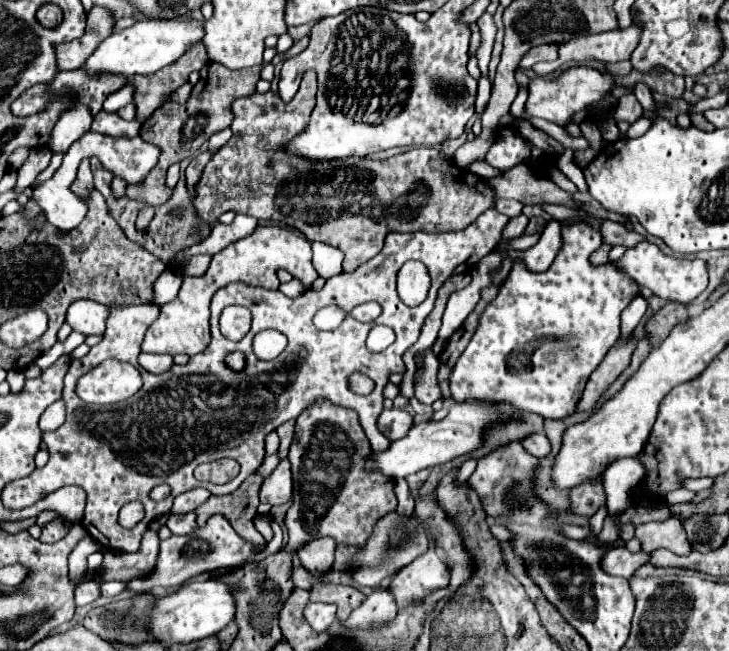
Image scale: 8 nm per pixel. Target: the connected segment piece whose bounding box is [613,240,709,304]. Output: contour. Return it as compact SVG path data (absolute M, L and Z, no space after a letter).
M639 242L637 246L633 248L627 248L625 254L613 262L613 266L631 276L639 286L645 286L645 288L651 288L655 292L655 296L661 299L671 302L683 302L683 304L689 304L693 302L709 284L709 274L707 274L707 264L699 258L695 260L687 260L687 258L671 258L671 256L665 256L655 244L649 244L649 242Z

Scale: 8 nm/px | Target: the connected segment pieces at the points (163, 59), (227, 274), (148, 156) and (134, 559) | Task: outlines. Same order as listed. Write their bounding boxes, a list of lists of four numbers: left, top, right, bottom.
[[85,16,205,78],[141,226,319,356],[67,132,159,184],[103,530,160,580]]

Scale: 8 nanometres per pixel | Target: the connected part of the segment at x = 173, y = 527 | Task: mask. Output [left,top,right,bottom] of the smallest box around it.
[167,512,197,534]

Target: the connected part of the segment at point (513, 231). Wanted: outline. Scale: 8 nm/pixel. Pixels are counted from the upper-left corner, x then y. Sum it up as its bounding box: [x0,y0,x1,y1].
[503,216,529,238]

